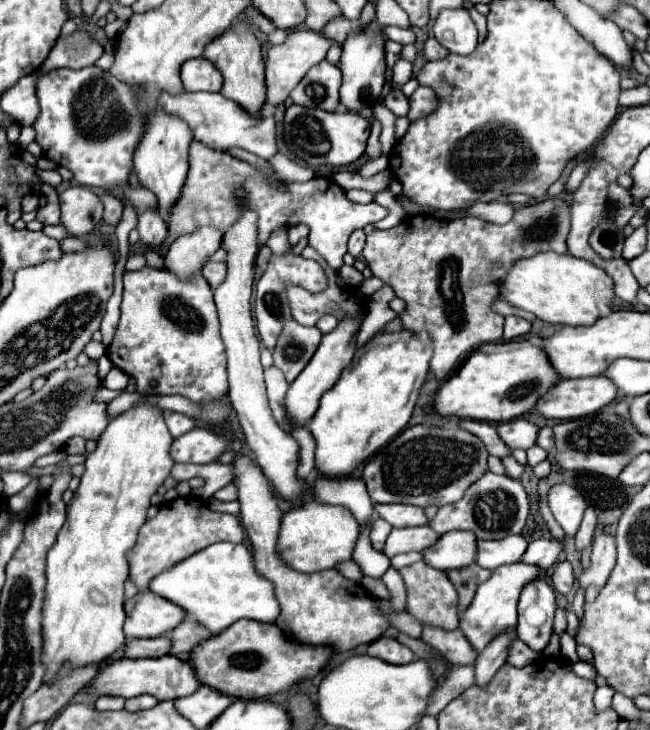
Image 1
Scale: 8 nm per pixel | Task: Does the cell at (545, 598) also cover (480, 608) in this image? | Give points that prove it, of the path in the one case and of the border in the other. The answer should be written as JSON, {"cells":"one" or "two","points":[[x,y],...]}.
{"cells":"two","points":[[515,629],[518,625],[517,605],[522,588],[528,582],[539,578],[543,573]]}

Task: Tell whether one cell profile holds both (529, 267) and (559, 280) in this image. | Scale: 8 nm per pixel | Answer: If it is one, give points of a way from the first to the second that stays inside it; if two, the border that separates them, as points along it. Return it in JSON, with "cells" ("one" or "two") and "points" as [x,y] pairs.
{"cells":"one","points":[[544,275]]}

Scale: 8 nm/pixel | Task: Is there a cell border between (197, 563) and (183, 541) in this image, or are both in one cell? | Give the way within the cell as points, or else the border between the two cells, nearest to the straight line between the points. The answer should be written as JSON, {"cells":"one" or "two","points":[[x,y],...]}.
{"cells":"two","points":[[158,575],[166,570],[166,568],[176,564],[176,562],[188,558],[189,555],[195,554],[209,545],[223,541],[231,542]]}

